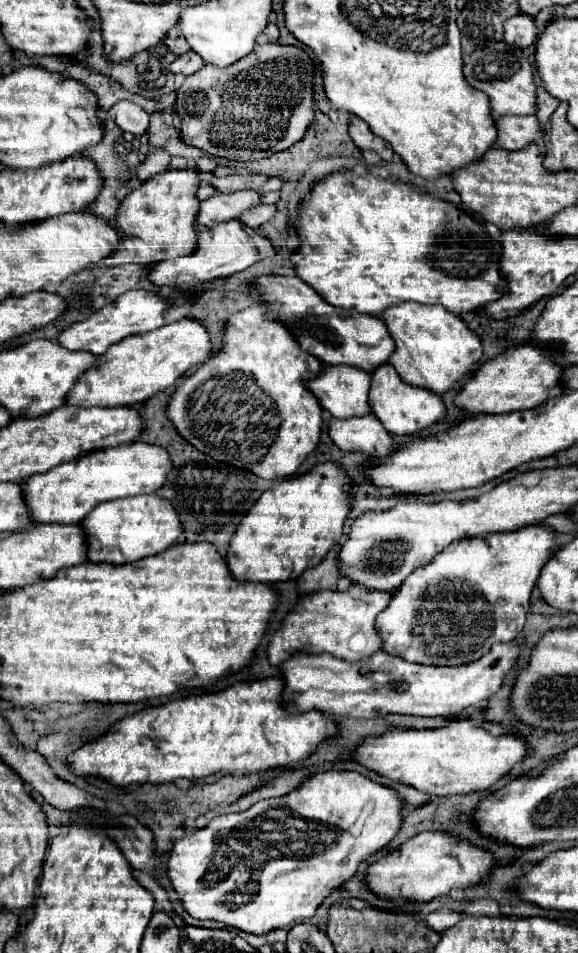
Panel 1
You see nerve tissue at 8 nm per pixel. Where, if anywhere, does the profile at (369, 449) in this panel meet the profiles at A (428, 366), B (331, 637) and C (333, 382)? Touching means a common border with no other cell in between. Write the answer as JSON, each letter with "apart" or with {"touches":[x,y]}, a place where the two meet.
{"A":"apart","B":"apart","C":{"touches":[351,417]}}

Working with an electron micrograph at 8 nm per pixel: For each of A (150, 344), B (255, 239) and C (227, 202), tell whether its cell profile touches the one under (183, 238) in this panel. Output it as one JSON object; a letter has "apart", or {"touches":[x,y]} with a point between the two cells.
{"A":"apart","B":{"touches":[180,255]},"C":{"touches":[197,215]}}

